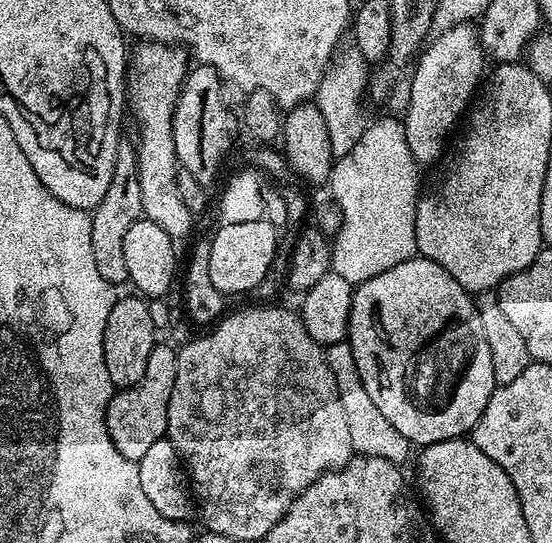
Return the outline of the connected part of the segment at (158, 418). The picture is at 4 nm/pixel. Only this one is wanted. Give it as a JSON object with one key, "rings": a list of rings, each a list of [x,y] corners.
{"rings":[[[156,344],[142,380],[136,386],[119,388],[112,393],[107,405],[107,431],[117,452],[121,452],[125,460],[138,464],[146,450],[166,435],[169,400],[173,396],[173,384],[177,380],[178,359],[175,346]]]}

